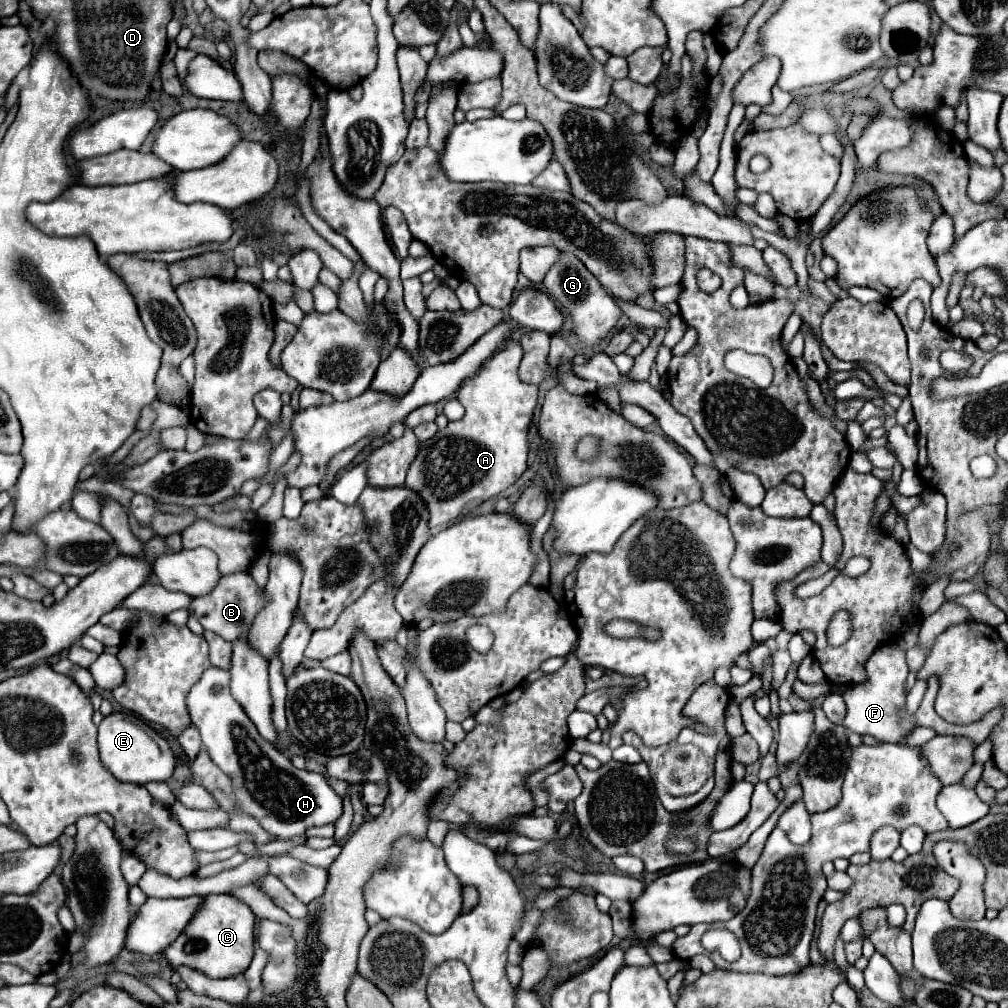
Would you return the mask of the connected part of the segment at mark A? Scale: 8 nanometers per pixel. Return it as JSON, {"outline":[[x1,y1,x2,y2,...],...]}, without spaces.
{"outline":[[508,343,498,349,482,369,458,389,456,397,466,407,466,415,460,421,448,423,446,429,438,431,432,441,422,443,418,457,414,459,406,485,418,491,430,511,430,527,448,527,454,521,472,513,480,503,490,497,500,495,506,487,518,481,526,471,528,461,528,429,538,405,538,387,526,385,518,379,518,365,522,359,522,347,518,343]]}

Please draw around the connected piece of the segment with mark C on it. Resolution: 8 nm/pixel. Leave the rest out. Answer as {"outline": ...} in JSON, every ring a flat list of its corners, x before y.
{"outline":[[208,895,184,933,168,949,164,949,164,957,174,969,178,965,188,965,212,979,240,975,248,969,254,957,254,925,256,915,234,895]]}

